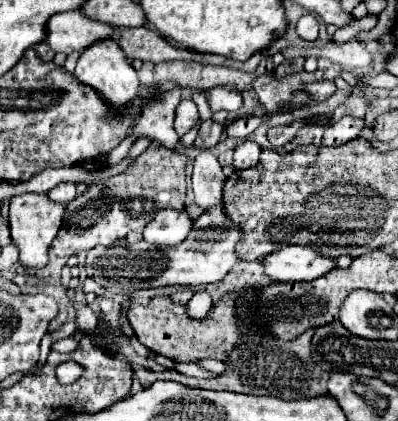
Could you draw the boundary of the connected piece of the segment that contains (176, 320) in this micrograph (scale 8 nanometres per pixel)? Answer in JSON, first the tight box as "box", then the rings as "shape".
{"box":[126,292,240,362],"shape":[[[228,292],[210,308],[210,312],[202,320],[192,320],[186,312],[186,306],[174,304],[170,296],[156,296],[148,306],[132,304],[126,316],[136,338],[154,354],[162,354],[174,362],[198,362],[206,358],[224,362],[238,344],[236,324],[240,316],[236,314],[236,302],[238,292]]]}

